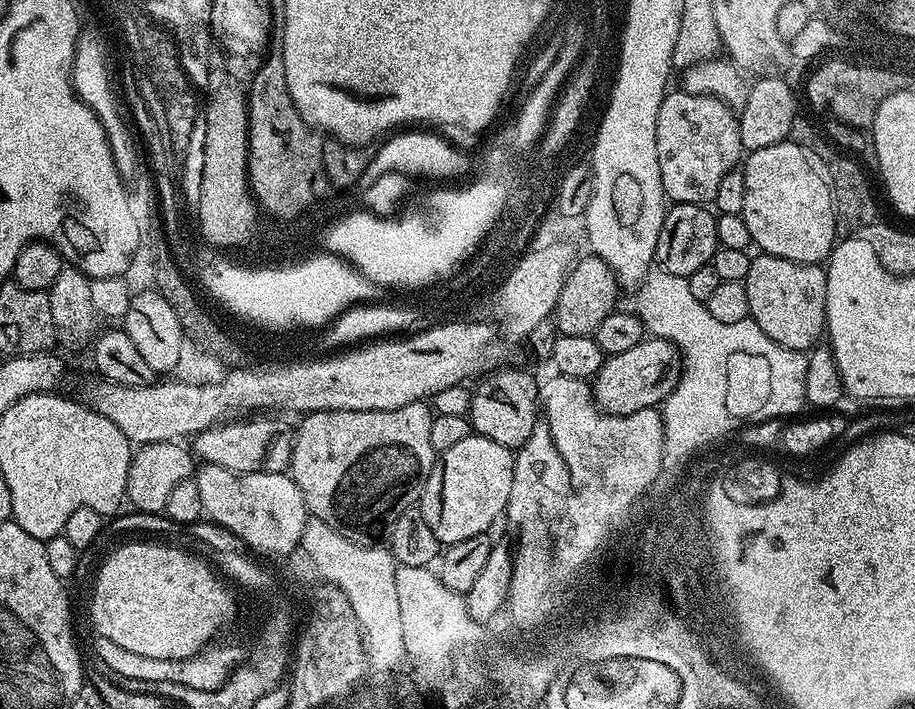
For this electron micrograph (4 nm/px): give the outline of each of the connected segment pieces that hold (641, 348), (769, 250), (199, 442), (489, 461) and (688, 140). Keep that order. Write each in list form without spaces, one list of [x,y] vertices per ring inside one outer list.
[[[655,338],[642,339],[631,350],[605,359],[604,365],[591,381],[596,407],[611,416],[625,416],[663,405],[666,397],[676,388],[681,367],[680,352],[670,342]]]
[[[791,142],[766,146],[762,150],[747,153],[742,171],[746,178],[746,206],[742,215],[746,230],[750,230],[752,235],[752,244],[760,247],[761,253],[786,258],[790,262],[820,264],[827,261],[838,240],[838,221],[826,182],[816,171],[808,153]]]
[[[240,418],[237,424],[221,422],[204,432],[196,433],[190,448],[197,461],[213,463],[226,470],[245,472],[284,472],[292,463],[293,433],[276,420]]]
[[[473,434],[450,446],[439,457],[438,466],[433,468],[418,501],[420,516],[434,530],[434,538],[447,546],[485,535],[487,528],[505,515],[515,465],[513,449],[490,442],[485,436]]]
[[[669,91],[662,106],[658,106],[656,137],[664,194],[677,204],[707,205],[715,201],[722,178],[734,171],[742,160],[737,113],[713,96]]]

